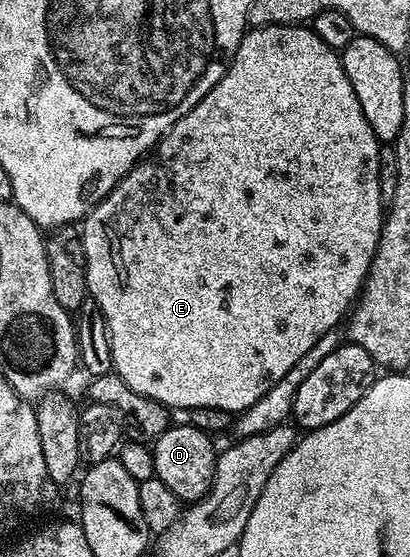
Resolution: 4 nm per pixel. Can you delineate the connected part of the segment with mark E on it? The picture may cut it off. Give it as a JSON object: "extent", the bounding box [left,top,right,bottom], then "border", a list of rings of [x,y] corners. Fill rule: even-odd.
{"extent":[80,23,384,413],"border":[[[277,23],[267,27],[251,26],[242,36],[240,45],[236,49],[229,67],[226,68],[226,76],[188,114],[180,117],[180,121],[176,121],[176,125],[172,125],[170,132],[153,147],[153,150],[139,159],[137,165],[90,210],[85,219],[81,220],[80,234],[86,258],[86,290],[89,298],[100,309],[110,334],[113,374],[119,375],[124,381],[124,385],[128,385],[128,389],[136,389],[136,393],[165,407],[171,409],[179,407],[182,413],[188,413],[197,407],[224,409],[231,413],[240,413],[244,409],[248,409],[248,405],[256,405],[256,401],[260,401],[260,397],[264,397],[264,393],[268,393],[268,389],[272,389],[272,385],[276,385],[276,381],[280,381],[280,377],[284,377],[284,373],[288,373],[288,369],[292,369],[292,365],[296,365],[296,361],[300,361],[300,357],[304,357],[304,353],[308,353],[308,349],[312,349],[312,345],[316,345],[316,341],[320,341],[320,337],[324,337],[324,333],[335,330],[347,318],[348,312],[353,308],[358,296],[362,294],[362,288],[367,275],[370,274],[374,255],[378,252],[378,242],[382,236],[384,222],[382,179],[378,176],[378,147],[380,147],[380,141],[376,137],[376,133],[372,133],[372,125],[368,125],[368,117],[364,117],[364,109],[360,109],[360,101],[356,98],[356,89],[352,89],[352,81],[348,81],[348,73],[344,73],[342,56],[339,52],[324,45],[324,41],[320,41],[316,32],[306,25]]]}

